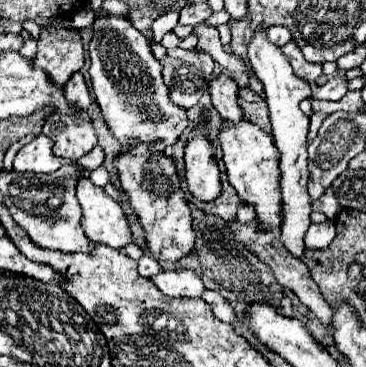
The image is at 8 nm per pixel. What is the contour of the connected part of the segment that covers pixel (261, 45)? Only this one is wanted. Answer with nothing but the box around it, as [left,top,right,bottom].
[248,28,312,256]

